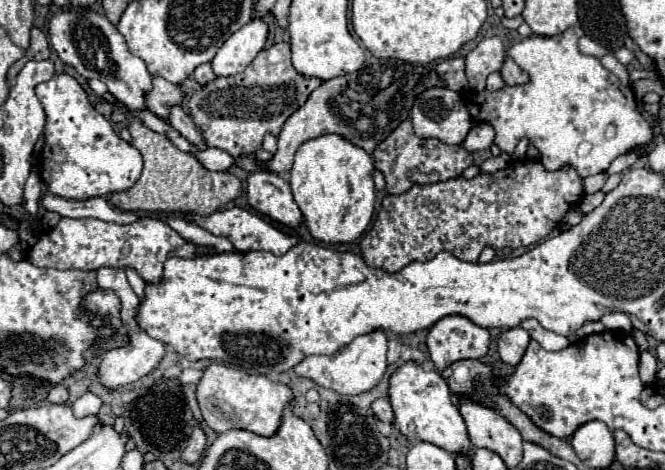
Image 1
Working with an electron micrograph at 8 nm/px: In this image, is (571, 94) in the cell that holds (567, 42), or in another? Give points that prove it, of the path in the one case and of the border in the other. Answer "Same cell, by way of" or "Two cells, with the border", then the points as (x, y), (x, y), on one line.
Same cell, by way of (572, 55)

